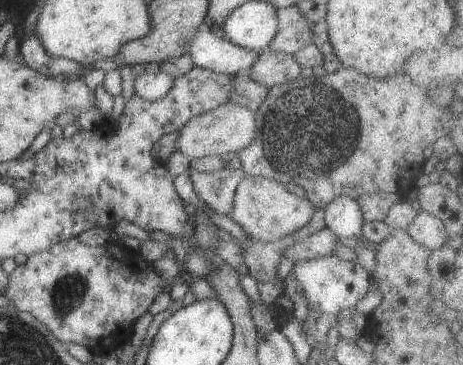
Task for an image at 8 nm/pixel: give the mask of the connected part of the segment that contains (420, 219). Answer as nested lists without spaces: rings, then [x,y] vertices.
[[[421,210],[418,211],[417,218],[411,222],[406,231],[413,242],[432,251],[439,250],[447,240],[447,231],[443,226],[443,221]]]

